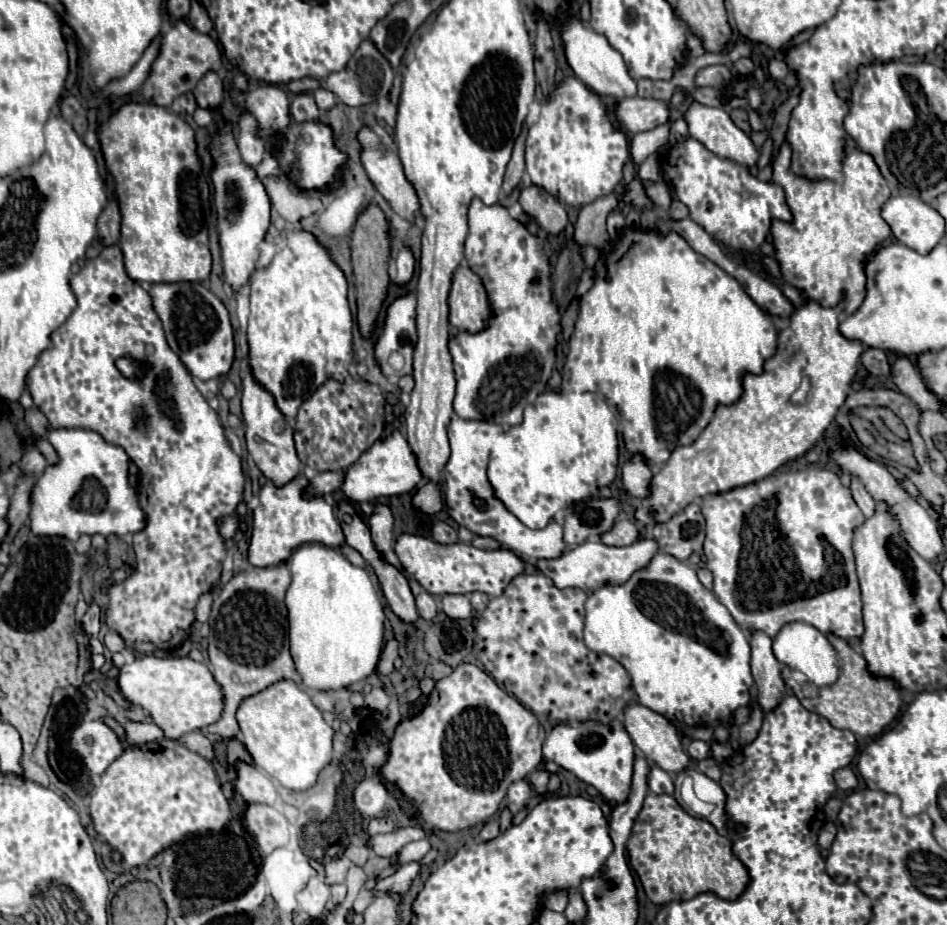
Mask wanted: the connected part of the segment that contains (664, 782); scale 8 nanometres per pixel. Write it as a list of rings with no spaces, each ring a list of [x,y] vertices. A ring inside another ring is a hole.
[[[652,764],[650,772],[648,772],[648,788],[654,794],[674,794],[672,776],[668,772],[664,772],[658,764]]]

